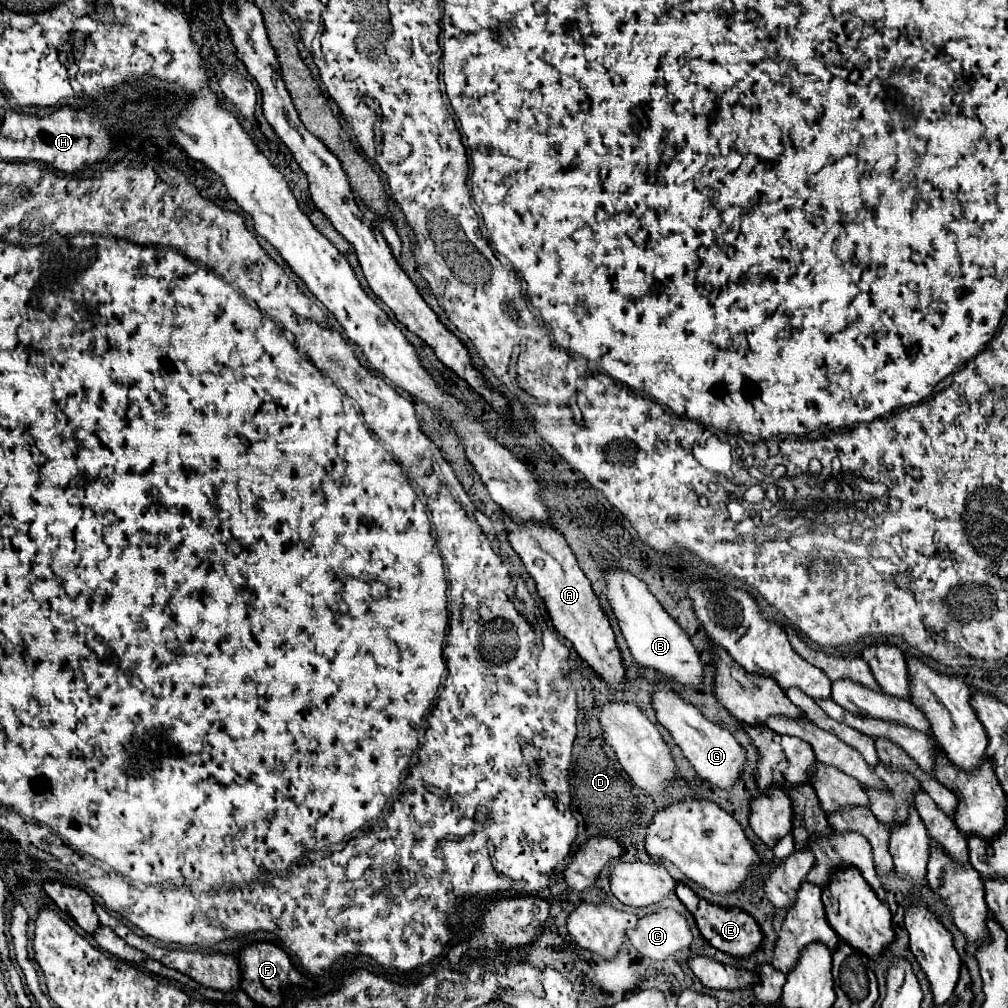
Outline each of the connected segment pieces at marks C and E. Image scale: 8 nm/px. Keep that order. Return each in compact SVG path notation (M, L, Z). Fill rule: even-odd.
M661 907L655 913L643 915L637 927L629 929L627 937L641 955L659 961L691 945L693 939L687 919L671 907Z
M677 883L675 893L677 893L677 897L681 899L681 903L685 903L685 907L693 913L701 935L703 935L715 949L725 951L725 953L729 953L729 955L733 955L733 957L747 957L747 955L751 955L753 951L759 949L761 939L763 939L763 933L761 933L759 925L755 923L755 919L753 919L749 913L745 913L745 911L741 911L741 909L737 909L737 907L723 909L723 907L711 905L711 903L707 903L705 899L697 897L685 883Z

